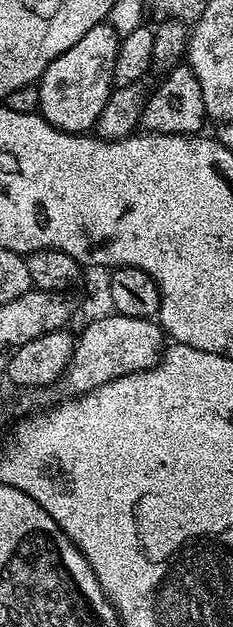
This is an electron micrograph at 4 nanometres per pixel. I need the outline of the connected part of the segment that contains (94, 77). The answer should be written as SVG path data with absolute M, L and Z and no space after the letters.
M105 22L86 30L70 50L58 54L38 81L39 115L62 132L84 134L95 129L98 114L102 114L114 91L112 70L119 45L120 37L111 24Z

